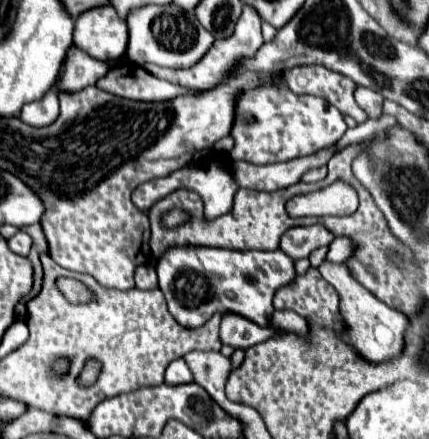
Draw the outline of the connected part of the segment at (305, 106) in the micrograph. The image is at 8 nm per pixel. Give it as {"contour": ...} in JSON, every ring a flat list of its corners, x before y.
{"contour":[[263,86,243,92,237,100,231,160,245,160,251,164,287,162,293,158,315,154,321,148,333,146,347,130,343,114,319,96,297,96,285,86]]}

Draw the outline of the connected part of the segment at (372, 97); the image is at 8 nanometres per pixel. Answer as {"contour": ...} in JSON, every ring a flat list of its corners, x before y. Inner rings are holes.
{"contour":[[359,86,355,90,355,100,367,112,367,118,373,118,373,120,381,118,381,114,383,114,383,96,381,94,375,94,373,90]]}

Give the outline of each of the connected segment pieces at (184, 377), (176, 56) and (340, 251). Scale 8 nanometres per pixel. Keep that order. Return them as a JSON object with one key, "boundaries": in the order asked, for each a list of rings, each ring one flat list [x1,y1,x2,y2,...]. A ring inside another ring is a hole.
{"boundaries":[[[175,360,167,366,165,370,165,382,167,384,187,384,193,382,193,374,189,370,189,366,185,364,185,360]],[[175,4,135,8,127,16,127,26,129,26,127,58,141,66,151,62,157,66,167,66,167,68,185,68,185,66,191,68,203,58,203,54,211,48,215,40,199,24,193,12,185,12],[153,26,155,26,155,36,153,36]],[[335,238,331,244,329,244,329,254,327,254,327,260,333,260,333,262,345,262,353,256,355,252,355,244,351,238]]]}

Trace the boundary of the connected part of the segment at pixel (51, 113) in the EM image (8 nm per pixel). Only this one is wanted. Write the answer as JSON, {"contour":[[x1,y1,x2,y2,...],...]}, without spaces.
{"contour":[[49,90,41,100,35,100,21,110,21,120,33,128,43,128,47,124,53,124,59,116,59,98,55,90]]}

